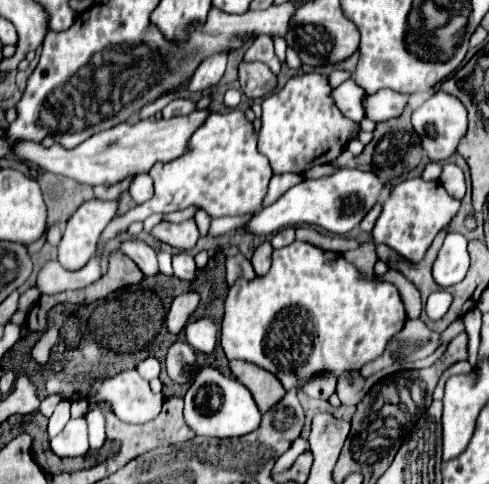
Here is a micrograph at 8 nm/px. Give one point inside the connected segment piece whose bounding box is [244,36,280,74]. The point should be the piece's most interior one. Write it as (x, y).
(262, 49)

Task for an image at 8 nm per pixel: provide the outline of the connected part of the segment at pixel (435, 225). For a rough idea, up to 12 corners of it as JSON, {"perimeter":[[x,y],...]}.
{"perimeter":[[440,182],[396,184],[372,230],[410,262],[452,222]]}

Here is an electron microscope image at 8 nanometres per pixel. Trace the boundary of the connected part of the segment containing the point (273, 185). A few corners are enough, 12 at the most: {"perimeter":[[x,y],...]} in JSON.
{"perimeter":[[276,174],[268,186],[264,206],[278,200],[284,190],[302,182],[298,174]]}

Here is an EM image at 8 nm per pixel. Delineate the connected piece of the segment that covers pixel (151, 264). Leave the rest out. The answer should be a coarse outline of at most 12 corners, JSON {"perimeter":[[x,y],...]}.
{"perimeter":[[142,240],[124,242],[120,250],[144,276],[160,274],[156,250]]}

